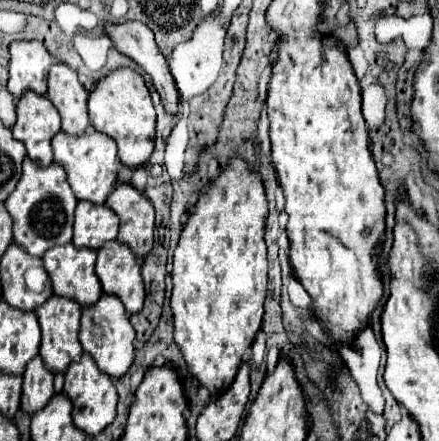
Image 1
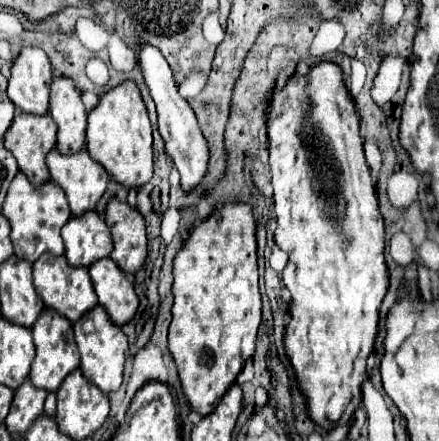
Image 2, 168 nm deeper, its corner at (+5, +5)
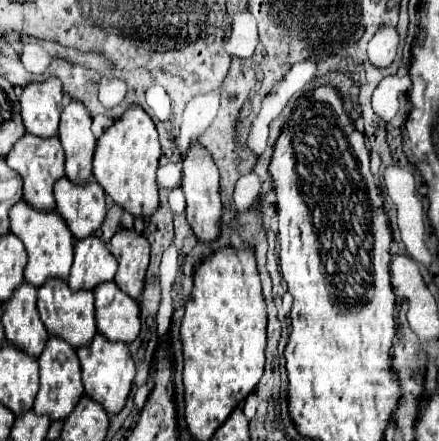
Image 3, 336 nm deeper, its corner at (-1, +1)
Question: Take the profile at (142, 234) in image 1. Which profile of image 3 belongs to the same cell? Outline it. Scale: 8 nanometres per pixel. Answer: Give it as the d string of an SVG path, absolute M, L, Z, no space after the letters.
M119 229L109 245L109 251L119 265L115 285L131 299L139 299L145 285L145 271L149 265L149 241L135 231Z

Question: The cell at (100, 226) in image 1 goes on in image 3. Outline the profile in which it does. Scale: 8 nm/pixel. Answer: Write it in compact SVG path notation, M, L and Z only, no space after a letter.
M91 235L75 243L75 261L67 285L71 291L79 291L79 289L93 291L97 285L113 281L115 271L117 265L107 245L95 235Z

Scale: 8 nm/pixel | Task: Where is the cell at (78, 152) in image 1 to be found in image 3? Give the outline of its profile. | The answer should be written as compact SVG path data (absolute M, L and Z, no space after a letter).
M63 177L55 183L55 201L59 215L75 239L89 237L105 219L105 193L95 181L71 185L71 181Z

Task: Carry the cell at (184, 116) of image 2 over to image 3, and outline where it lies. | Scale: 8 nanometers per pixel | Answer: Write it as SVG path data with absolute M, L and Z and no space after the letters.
M193 145L191 151L185 155L181 189L187 199L187 221L195 233L195 239L201 243L217 241L219 233L221 233L219 223L221 223L221 213L223 213L223 205L219 199L219 171L205 147Z

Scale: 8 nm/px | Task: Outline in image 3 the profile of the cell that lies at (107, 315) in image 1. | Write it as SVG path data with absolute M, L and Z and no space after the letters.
M97 333L89 347L83 347L77 351L77 357L81 361L85 395L91 397L93 401L101 403L107 413L117 415L125 407L125 401L131 393L133 379L135 379L135 365L133 365L133 359L129 355L129 349L121 343L111 343L103 335Z

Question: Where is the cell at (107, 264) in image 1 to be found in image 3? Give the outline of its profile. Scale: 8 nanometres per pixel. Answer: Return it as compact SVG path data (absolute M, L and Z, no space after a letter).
M115 283L99 285L99 289L95 289L95 321L97 331L107 341L129 345L141 329L139 305L135 299L123 295Z

